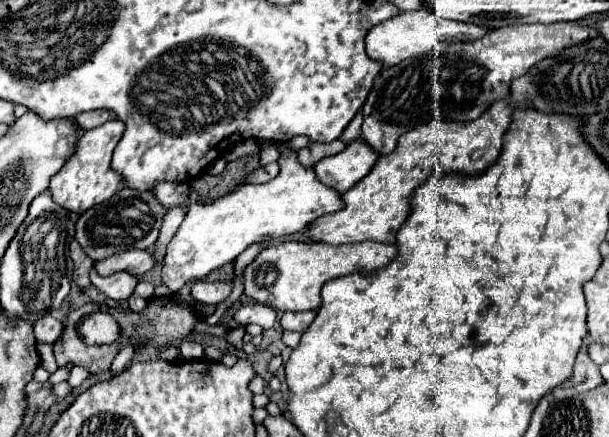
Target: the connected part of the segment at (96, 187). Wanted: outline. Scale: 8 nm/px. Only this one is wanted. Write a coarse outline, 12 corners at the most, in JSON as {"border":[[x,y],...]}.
{"border":[[123,121],[79,137],[51,177],[55,203],[83,213],[123,185],[111,155]]}

